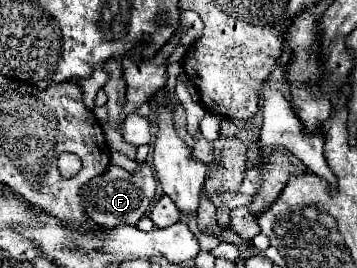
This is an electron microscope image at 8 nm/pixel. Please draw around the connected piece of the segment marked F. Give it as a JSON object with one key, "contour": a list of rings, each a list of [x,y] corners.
{"contour":[[[139,164],[135,172],[127,172],[125,168],[119,166],[109,166],[105,174],[93,178],[89,184],[81,188],[81,198],[83,198],[85,212],[95,224],[111,226],[111,228],[121,224],[135,226],[139,218],[145,216],[151,198],[155,196],[155,188],[157,188],[155,172],[147,164]]]}

